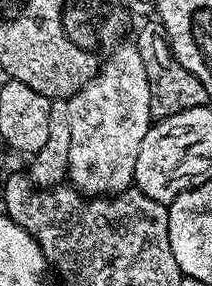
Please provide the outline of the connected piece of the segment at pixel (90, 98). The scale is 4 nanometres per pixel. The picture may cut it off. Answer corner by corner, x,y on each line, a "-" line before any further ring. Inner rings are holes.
134,42
115,48
101,64
101,70
67,100
69,109
70,186
84,197
110,197
128,190
135,181
137,153
153,122
149,109
149,85
141,53

